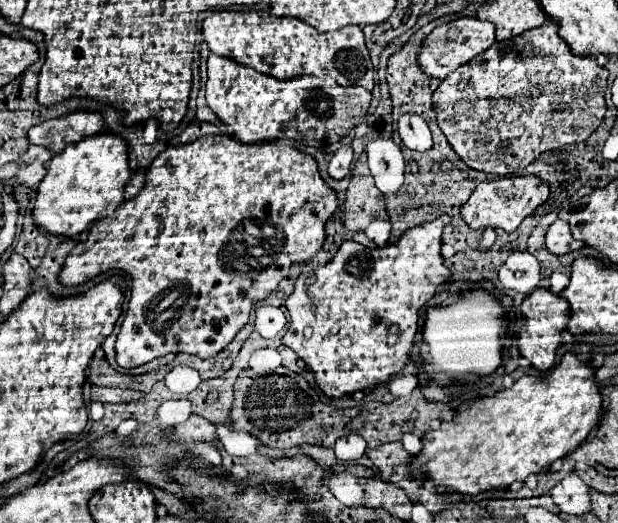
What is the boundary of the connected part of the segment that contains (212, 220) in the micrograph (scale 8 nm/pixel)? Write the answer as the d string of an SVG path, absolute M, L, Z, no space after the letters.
M204 135L192 143L168 147L152 161L152 165L146 171L144 189L134 199L124 201L110 217L100 219L88 231L88 239L84 243L78 243L70 251L70 255L66 257L66 263L62 267L62 273L60 273L60 283L78 285L78 283L84 283L86 279L96 277L98 273L102 273L106 269L124 269L126 273L132 275L132 297L130 297L128 311L126 311L124 323L120 327L118 341L116 341L116 361L120 367L130 369L130 367L148 363L154 357L162 357L166 353L190 353L190 355L198 355L198 357L212 357L218 351L222 351L236 337L236 333L248 323L252 307L256 307L260 301L264 301L278 287L278 283L288 275L288 267L294 261L300 261L300 263L310 261L322 249L322 245L326 241L324 225L336 209L338 209L338 195L320 177L318 163L312 155L306 155L292 145L280 145L276 141L240 143L230 135Z

